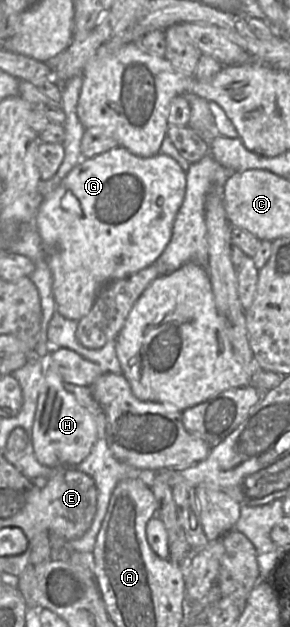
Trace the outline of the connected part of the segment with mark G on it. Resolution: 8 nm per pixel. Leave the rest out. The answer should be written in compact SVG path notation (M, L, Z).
M117 146L92 158L82 158L51 193L45 194L34 218L52 275L56 312L78 322L89 313L105 285L155 263L170 242L185 190L186 172L176 160L161 153L144 158Z

